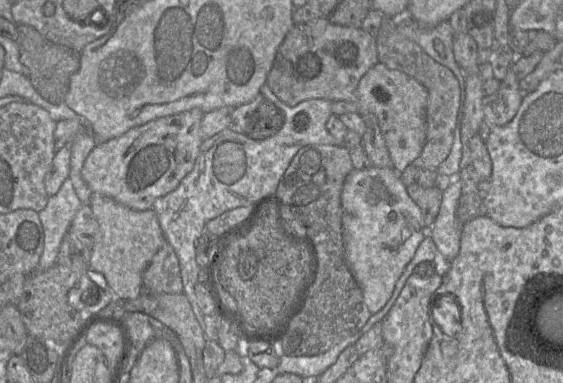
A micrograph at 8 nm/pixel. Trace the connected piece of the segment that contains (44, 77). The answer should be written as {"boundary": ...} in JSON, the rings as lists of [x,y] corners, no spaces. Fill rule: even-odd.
{"boundary":[[[17,24],[17,40],[20,62],[29,69],[29,80],[36,91],[53,104],[64,102],[69,91],[70,79],[80,68],[80,52],[55,44],[44,38],[35,28]]]}

